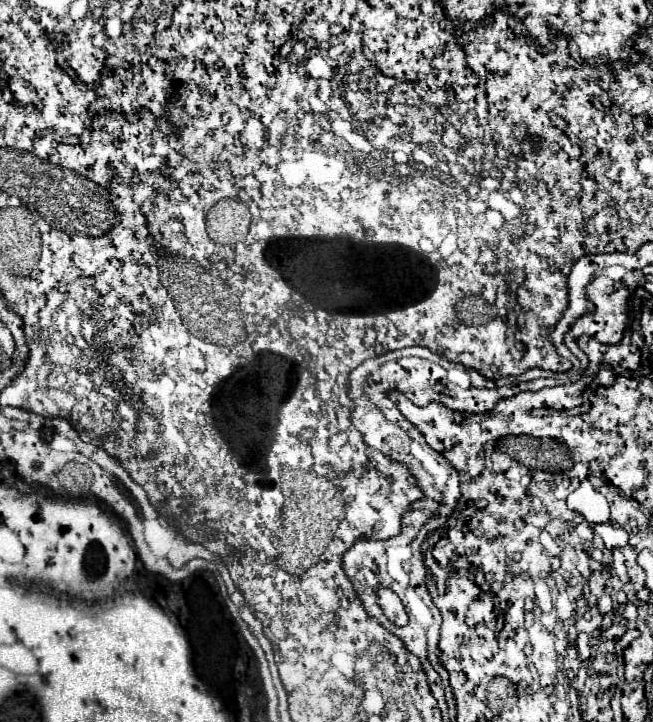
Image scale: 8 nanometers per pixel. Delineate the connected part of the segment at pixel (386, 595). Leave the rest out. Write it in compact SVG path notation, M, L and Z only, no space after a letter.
M383 586L379 588L377 594L379 594L379 604L381 604L385 616L387 616L393 624L405 626L405 624L407 624L407 614L405 614L405 608L403 608L399 596L397 596L393 590L383 588Z

